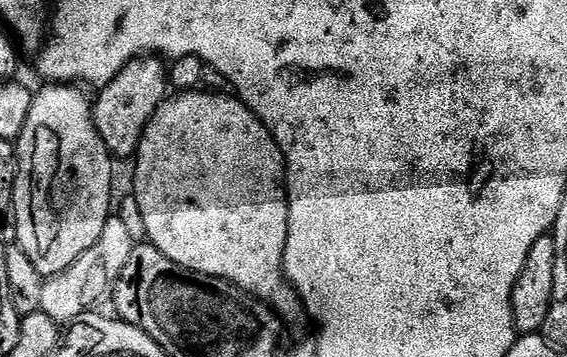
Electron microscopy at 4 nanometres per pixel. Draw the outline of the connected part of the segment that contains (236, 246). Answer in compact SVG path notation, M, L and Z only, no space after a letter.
M208 90L198 92L184 92L172 95L163 101L163 104L148 122L147 129L139 143L139 151L134 157L135 163L135 200L139 203L139 216L143 219L143 228L147 231L146 239L154 244L161 254L165 254L182 268L190 272L198 272L200 276L227 280L244 292L250 292L256 300L262 300L271 305L284 321L304 319L305 309L294 288L285 282L283 274L283 255L287 241L287 193L285 191L285 165L283 155L275 145L271 132L254 116L251 109L242 100L234 95L214 96Z

